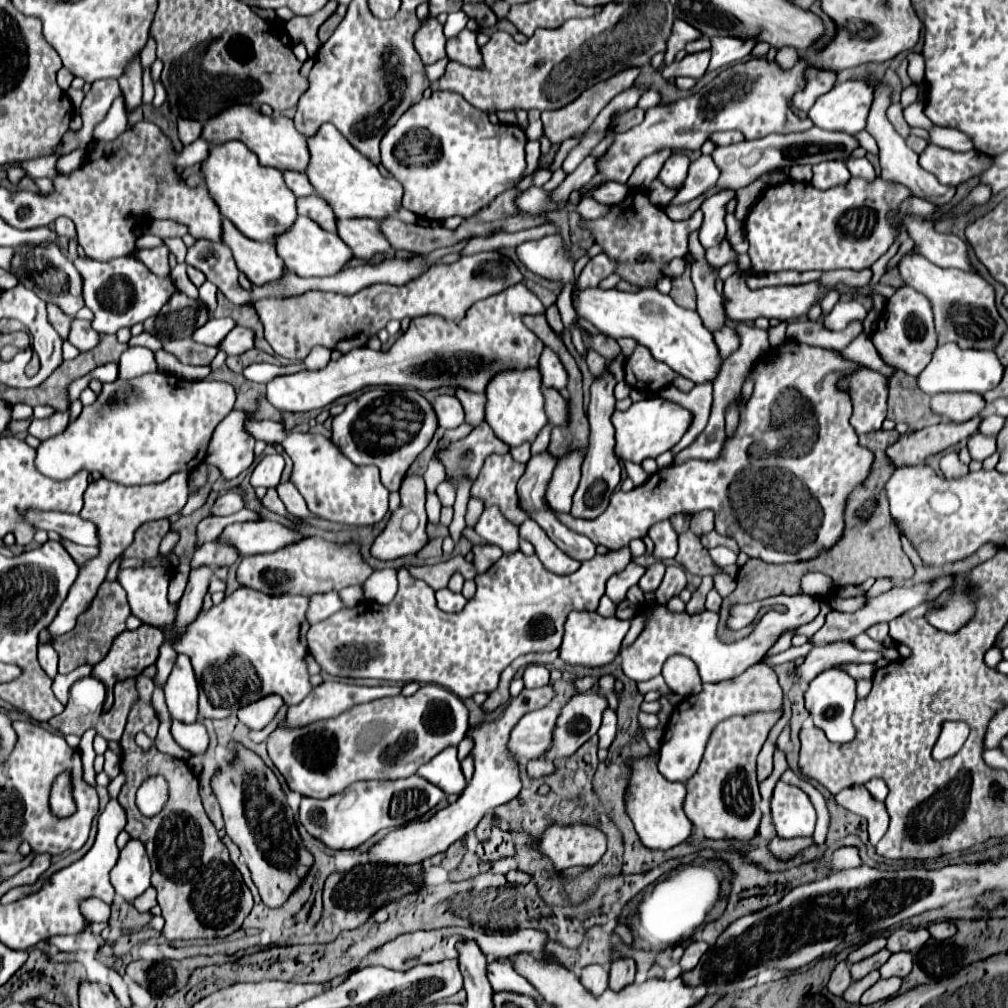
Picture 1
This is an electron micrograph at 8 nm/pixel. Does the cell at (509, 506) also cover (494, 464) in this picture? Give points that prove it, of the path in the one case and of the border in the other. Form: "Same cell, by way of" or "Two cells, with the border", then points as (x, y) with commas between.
Same cell, by way of (505, 486)

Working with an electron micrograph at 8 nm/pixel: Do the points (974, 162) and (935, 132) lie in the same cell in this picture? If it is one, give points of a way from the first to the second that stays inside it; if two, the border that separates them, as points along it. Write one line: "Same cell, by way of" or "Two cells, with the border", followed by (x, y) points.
Two cells, with the border (930, 142), (933, 145), (938, 145), (939, 147), (944, 147), (945, 149), (950, 149), (951, 151), (956, 152), (970, 151), (974, 148)

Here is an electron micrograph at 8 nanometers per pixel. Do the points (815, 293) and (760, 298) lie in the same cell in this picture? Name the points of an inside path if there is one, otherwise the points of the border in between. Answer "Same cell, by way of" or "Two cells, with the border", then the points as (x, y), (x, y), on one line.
Same cell, by way of (766, 304)

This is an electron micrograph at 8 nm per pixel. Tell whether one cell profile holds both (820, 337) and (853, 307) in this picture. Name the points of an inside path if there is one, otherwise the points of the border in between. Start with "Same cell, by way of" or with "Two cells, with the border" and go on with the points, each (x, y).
Two cells, with the border (821, 323), (821, 325), (823, 327), (826, 327), (829, 331), (837, 332), (846, 329), (847, 325), (851, 321), (861, 320), (862, 322)

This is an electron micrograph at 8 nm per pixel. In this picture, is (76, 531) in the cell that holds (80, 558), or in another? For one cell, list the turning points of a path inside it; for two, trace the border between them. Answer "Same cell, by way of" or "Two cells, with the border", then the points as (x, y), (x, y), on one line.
Two cells, with the border (63, 538), (65, 538), (66, 540), (74, 541), (79, 545), (90, 546), (90, 548), (96, 548)

